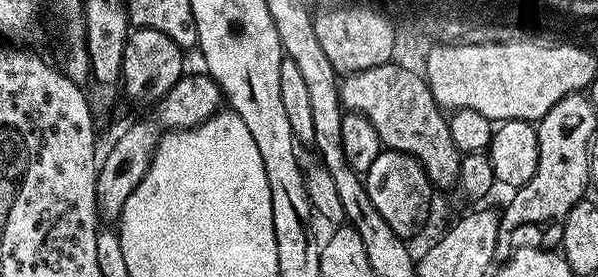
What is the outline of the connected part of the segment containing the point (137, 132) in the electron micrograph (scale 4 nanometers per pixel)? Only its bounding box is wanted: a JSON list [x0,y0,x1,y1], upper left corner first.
[95,73,221,220]

